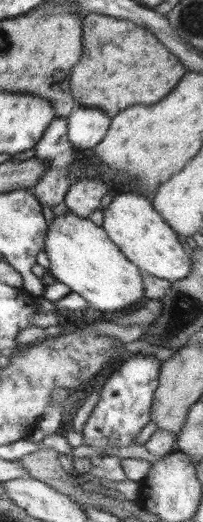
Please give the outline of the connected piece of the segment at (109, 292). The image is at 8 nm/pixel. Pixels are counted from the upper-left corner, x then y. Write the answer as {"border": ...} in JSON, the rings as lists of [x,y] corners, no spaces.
{"border":[[[68,210],[64,215],[54,216],[47,230],[47,238],[44,242],[43,254],[48,255],[50,260],[47,269],[58,282],[68,286],[71,291],[77,292],[85,298],[91,308],[103,312],[121,312],[125,308],[135,306],[137,302],[145,299],[143,289],[143,273],[139,267],[119,250],[119,247],[108,237],[103,227],[93,223],[88,218],[81,218]]]}

